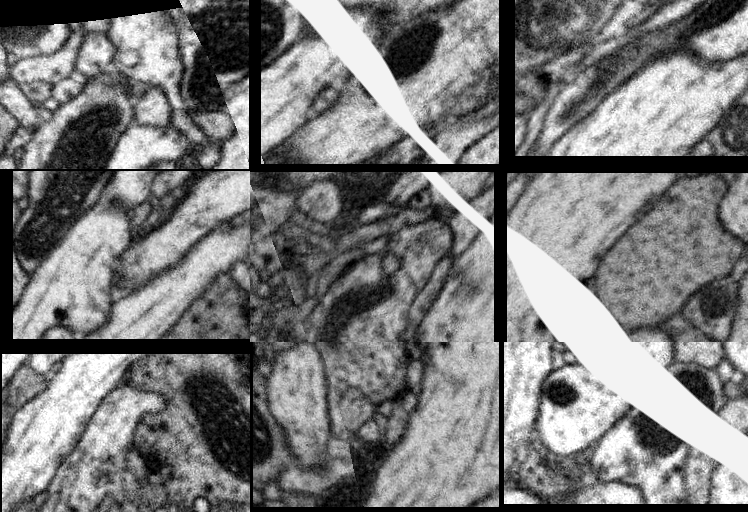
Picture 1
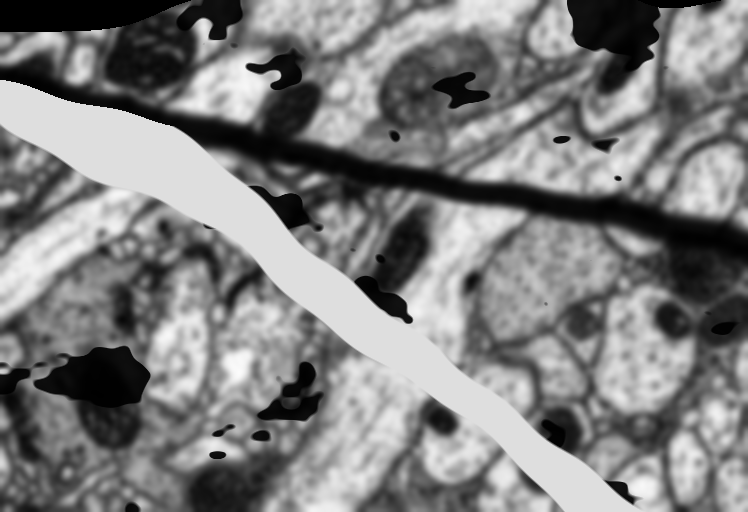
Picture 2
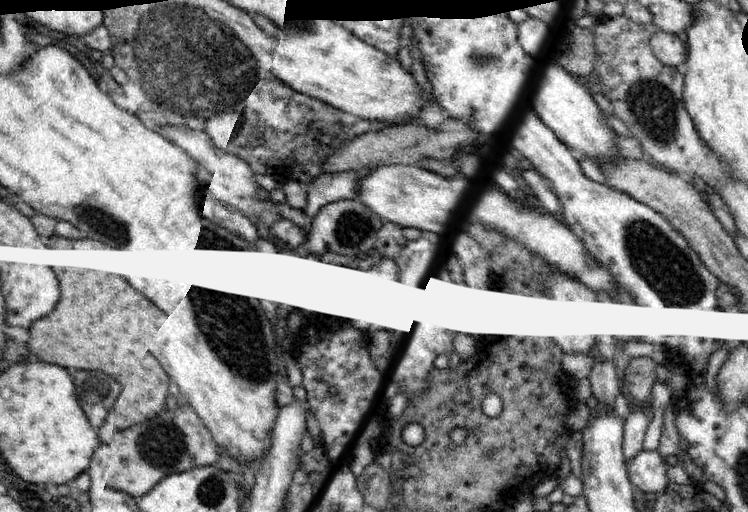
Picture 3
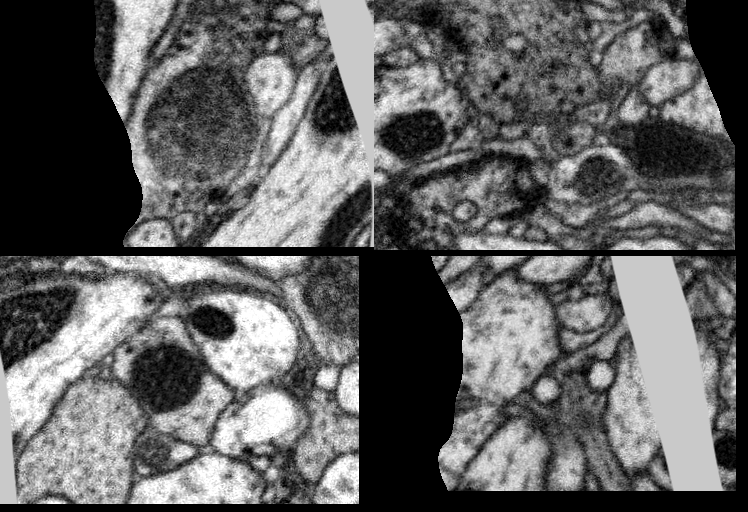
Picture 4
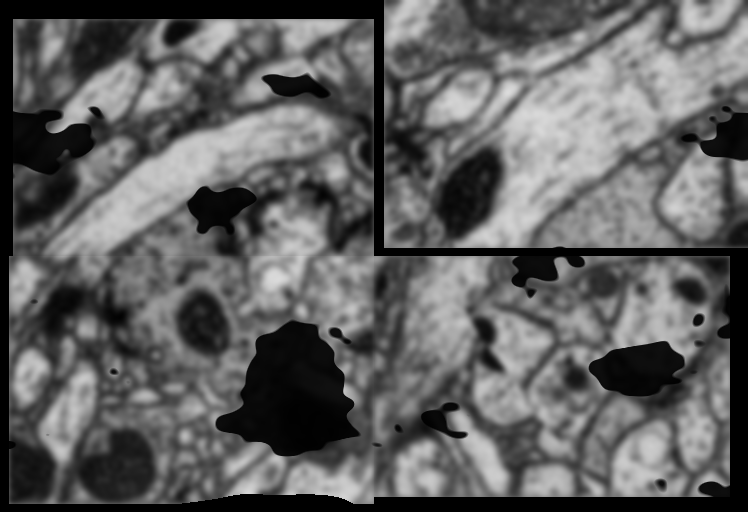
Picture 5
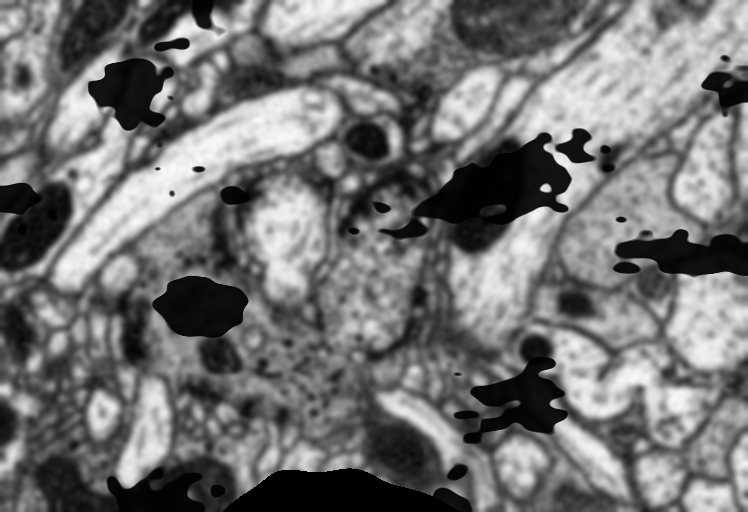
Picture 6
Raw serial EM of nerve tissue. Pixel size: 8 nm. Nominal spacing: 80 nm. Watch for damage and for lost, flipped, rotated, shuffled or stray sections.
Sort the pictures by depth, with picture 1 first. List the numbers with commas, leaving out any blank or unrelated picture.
1, 2, 5, 6, 3, 4

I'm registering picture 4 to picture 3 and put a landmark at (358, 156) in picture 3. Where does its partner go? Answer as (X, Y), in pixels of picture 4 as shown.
(600, 458)

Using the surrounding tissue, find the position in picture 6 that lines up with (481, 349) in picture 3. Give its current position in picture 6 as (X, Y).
(217, 260)

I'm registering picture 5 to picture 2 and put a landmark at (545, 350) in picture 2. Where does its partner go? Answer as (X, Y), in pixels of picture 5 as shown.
(570, 303)

